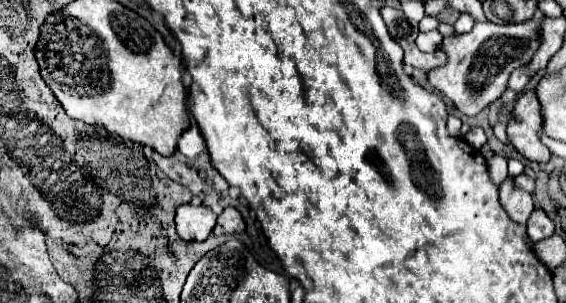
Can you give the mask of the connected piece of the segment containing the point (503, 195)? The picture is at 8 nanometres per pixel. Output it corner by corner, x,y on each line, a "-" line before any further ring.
508,176
498,186
498,192
500,192
500,204
504,206
508,216
518,224
526,224
528,216
534,210
532,196
514,184
514,176

